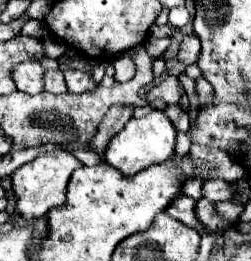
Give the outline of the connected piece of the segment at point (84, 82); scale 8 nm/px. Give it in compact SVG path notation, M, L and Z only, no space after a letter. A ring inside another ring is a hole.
M73 68L65 70L65 82L67 82L67 92L75 92L75 94L91 90L91 88L97 86L93 82L91 74L85 74L85 72L79 72L79 70L73 70Z

